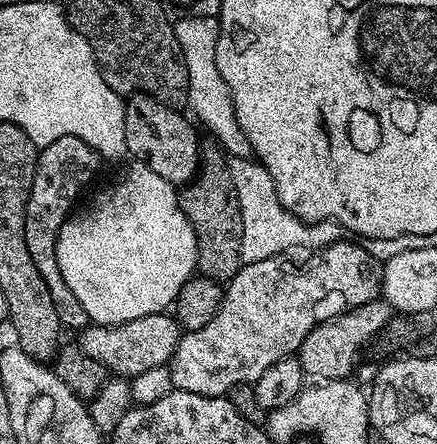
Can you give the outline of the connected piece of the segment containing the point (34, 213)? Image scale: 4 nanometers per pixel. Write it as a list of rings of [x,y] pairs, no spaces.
[[[60,136],[60,140],[52,140],[52,144],[41,147],[38,151],[35,178],[32,180],[31,194],[28,196],[26,223],[24,224],[24,240],[28,244],[28,256],[32,256],[32,264],[40,272],[44,284],[48,284],[48,292],[52,292],[52,304],[56,304],[56,316],[63,327],[81,332],[90,322],[88,312],[84,312],[84,304],[76,300],[76,292],[68,288],[64,280],[64,272],[60,272],[60,264],[56,260],[56,240],[60,228],[75,209],[74,201],[82,194],[82,186],[86,186],[94,178],[98,170],[100,155],[84,140],[76,136]]]

